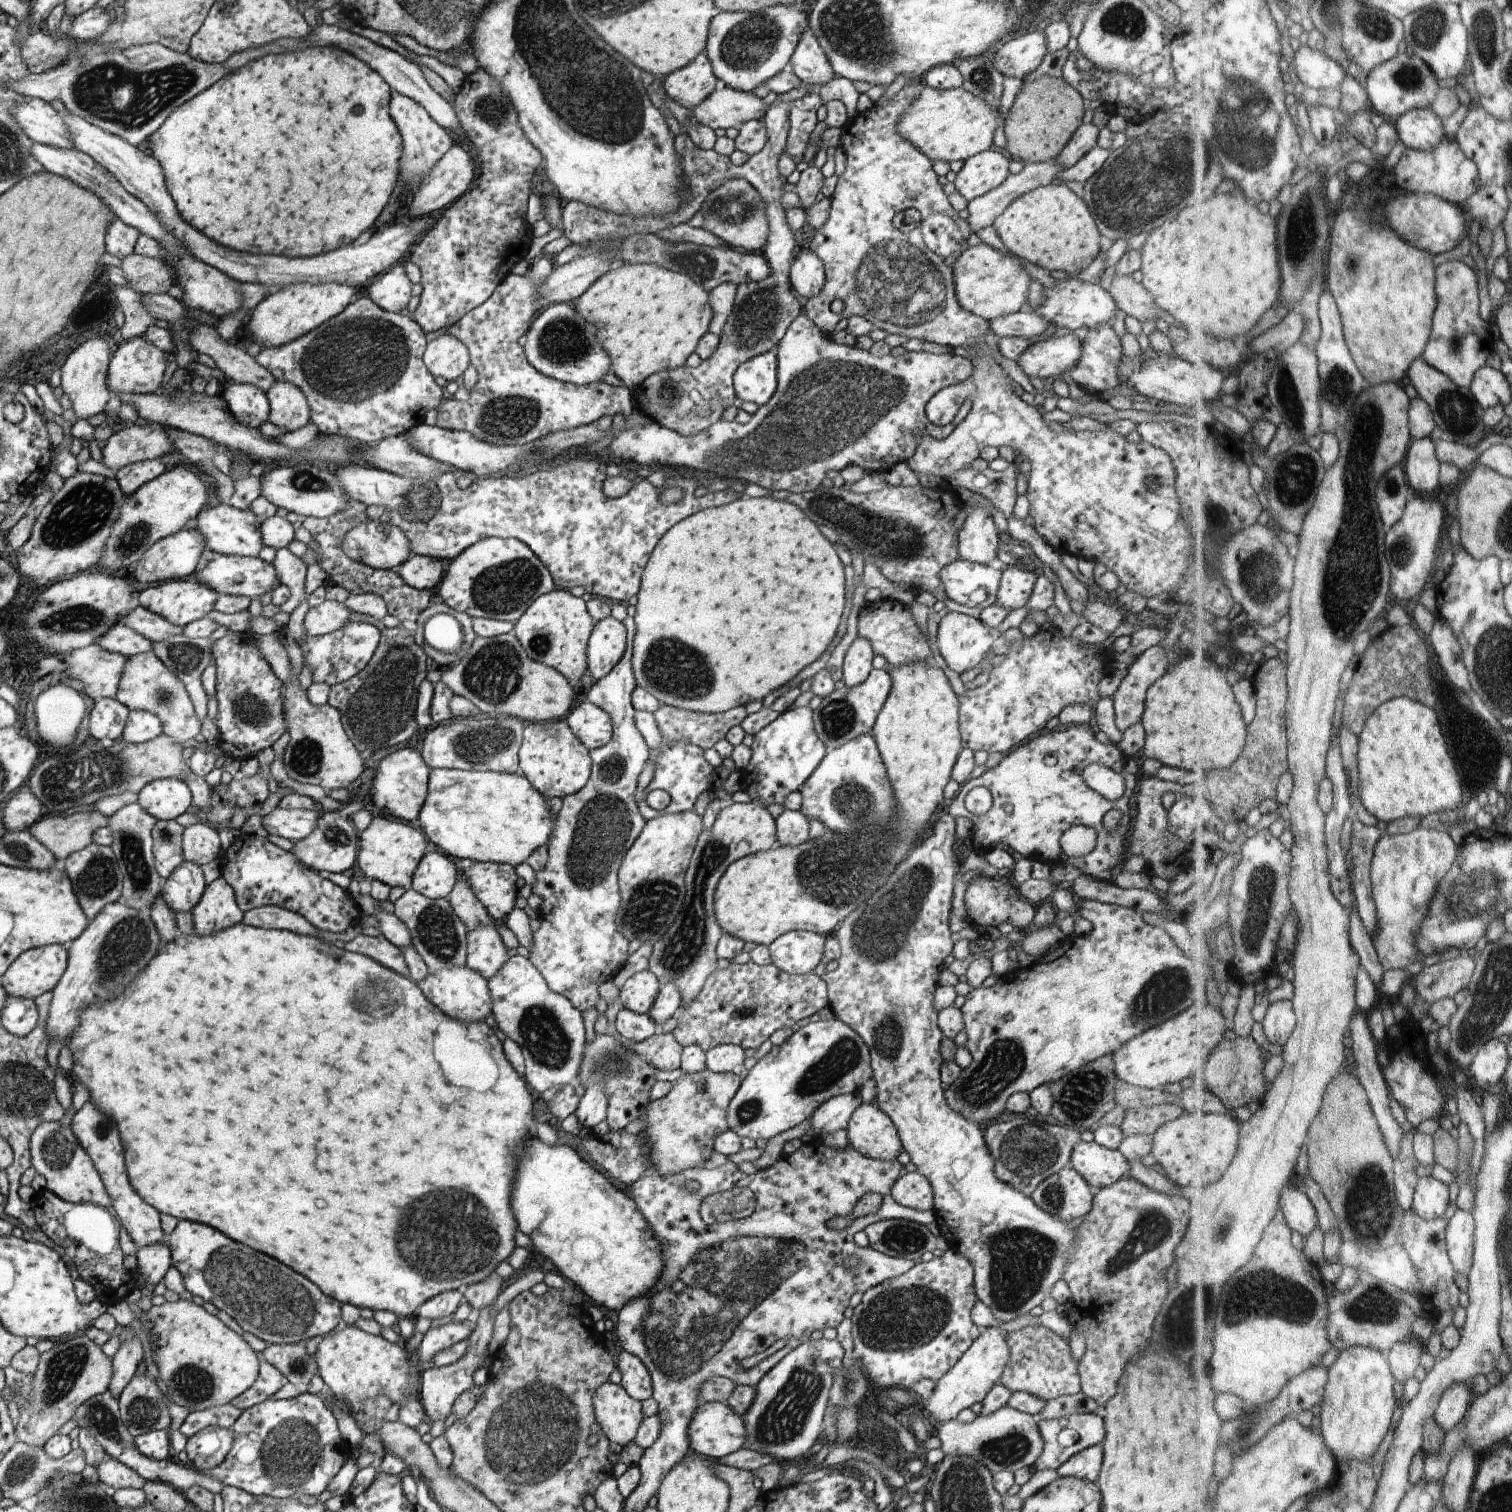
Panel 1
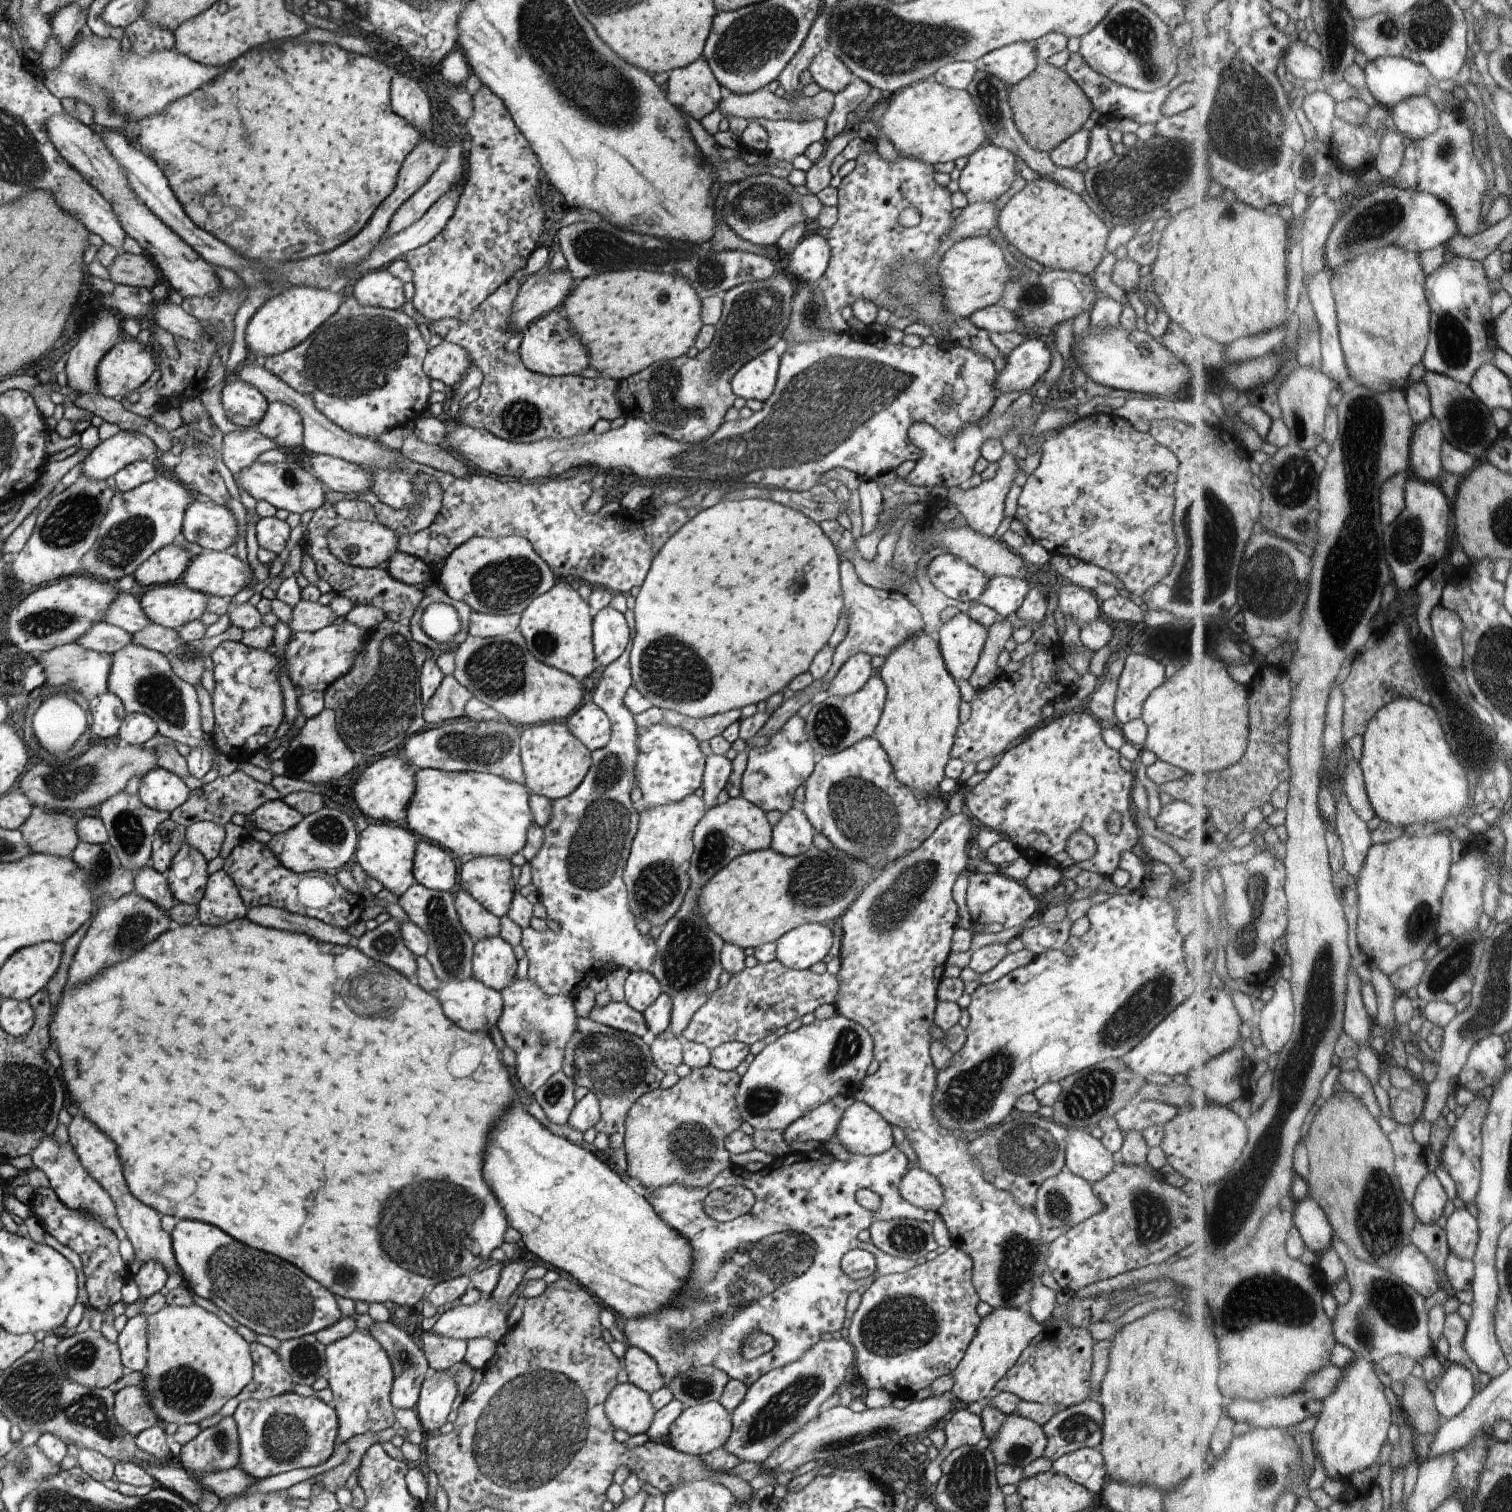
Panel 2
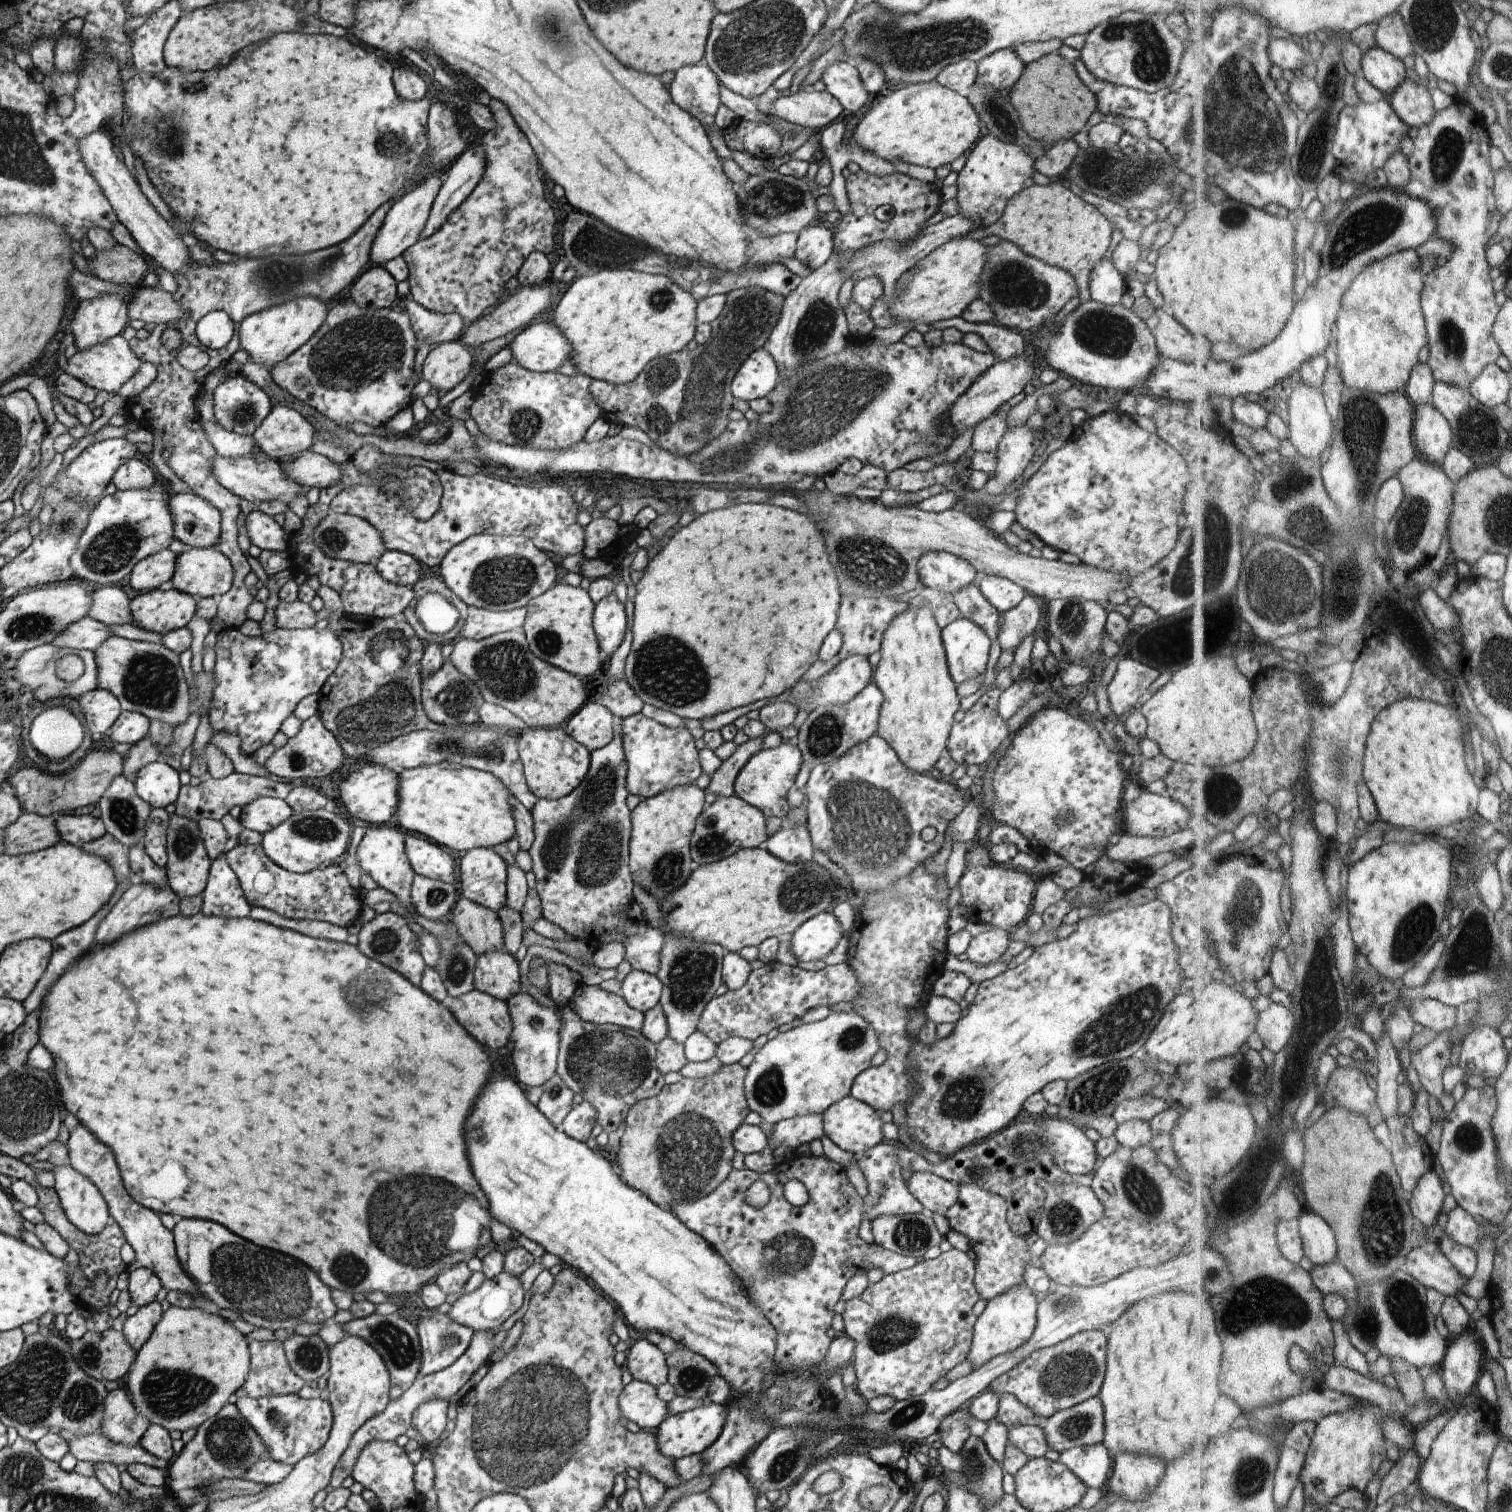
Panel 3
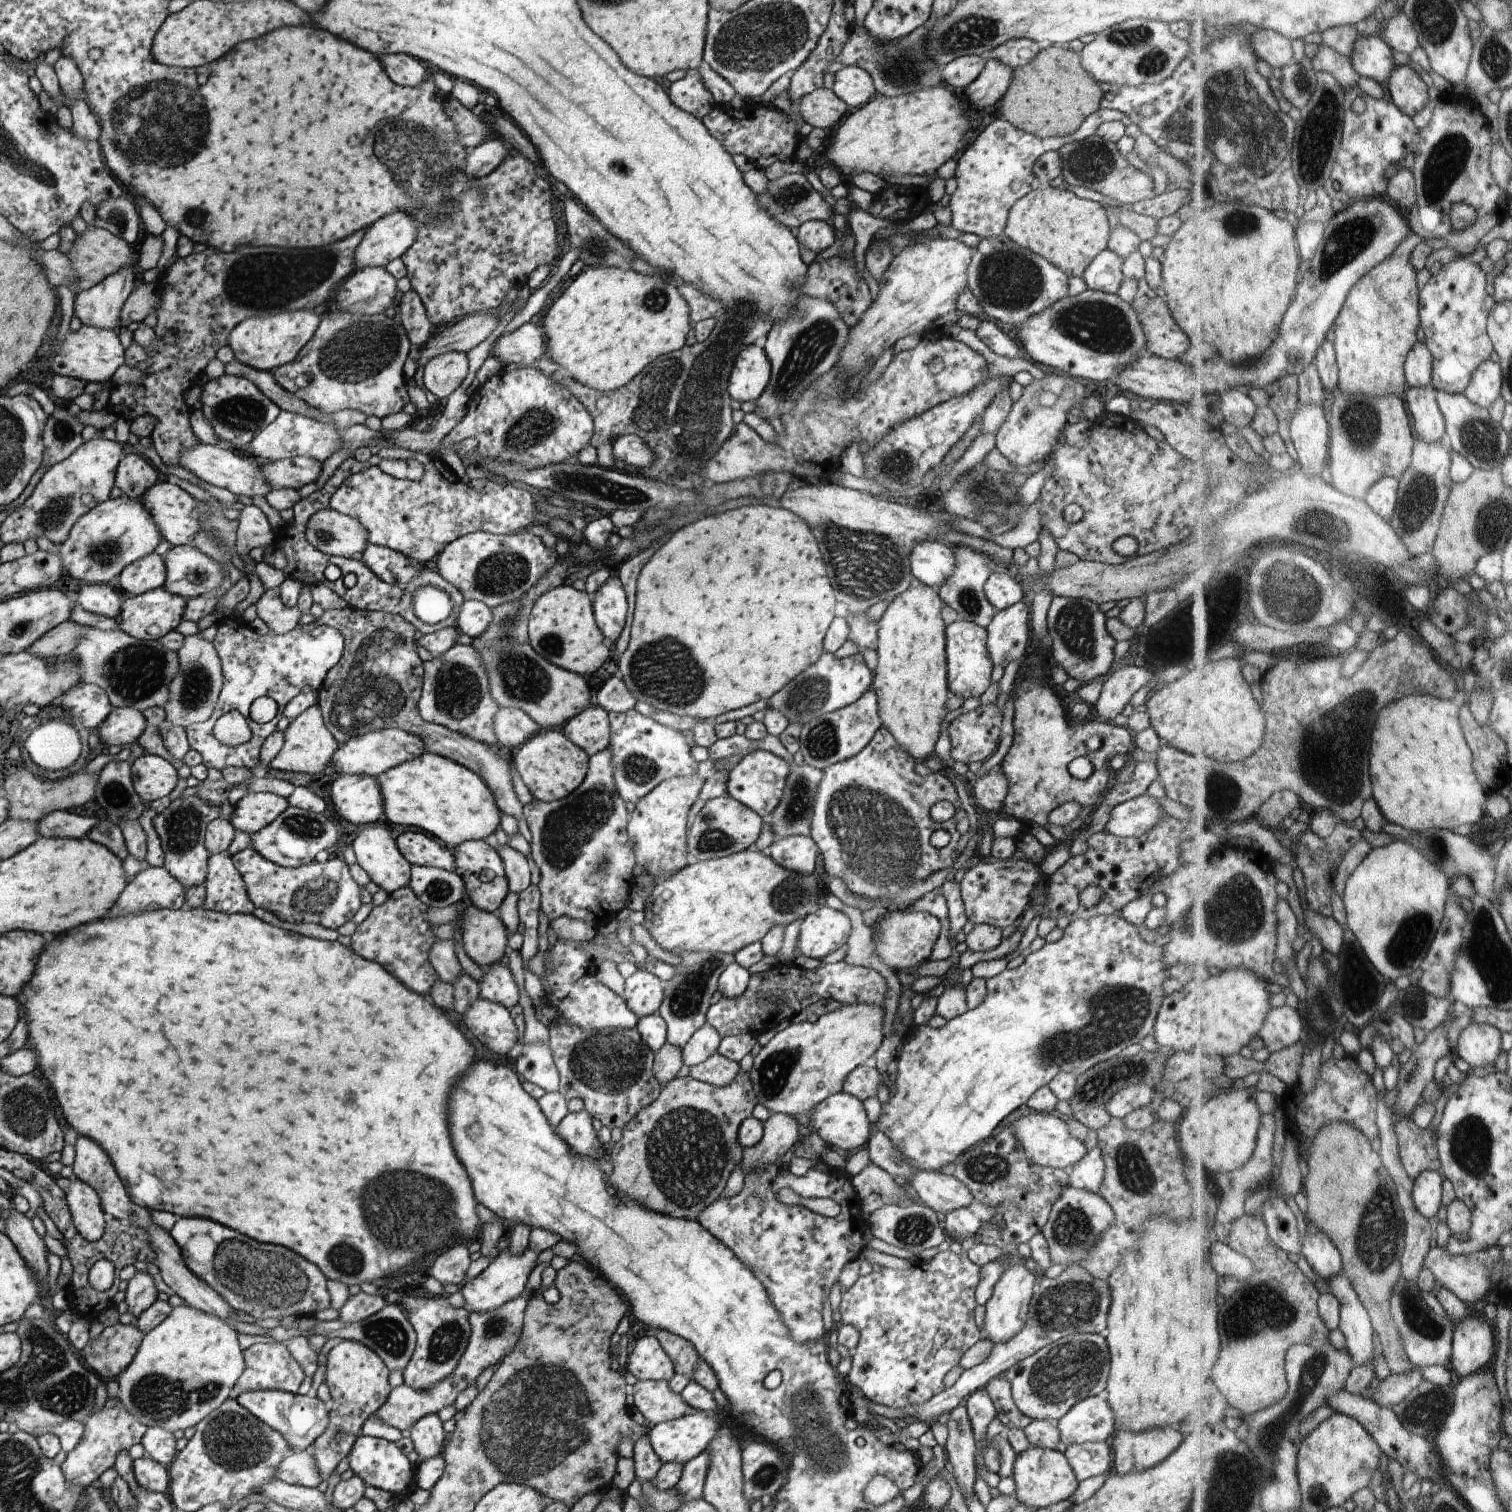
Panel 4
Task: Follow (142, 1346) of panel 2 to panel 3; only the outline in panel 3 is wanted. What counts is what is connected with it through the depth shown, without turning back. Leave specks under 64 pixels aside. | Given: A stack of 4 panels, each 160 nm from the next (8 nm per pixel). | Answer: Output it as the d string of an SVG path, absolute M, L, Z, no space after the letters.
M160 1303L138 1307L136 1314L129 1316L123 1324L123 1334L128 1342L139 1352L139 1348L150 1338L156 1323L162 1318L163 1311Z

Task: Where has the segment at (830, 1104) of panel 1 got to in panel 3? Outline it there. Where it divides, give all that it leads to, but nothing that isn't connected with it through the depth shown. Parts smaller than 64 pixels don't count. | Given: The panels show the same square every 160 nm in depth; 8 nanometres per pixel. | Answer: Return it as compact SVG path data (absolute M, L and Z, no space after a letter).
M822 1115L795 1116L774 1123L769 1145L777 1152L795 1151L801 1144L824 1136Z

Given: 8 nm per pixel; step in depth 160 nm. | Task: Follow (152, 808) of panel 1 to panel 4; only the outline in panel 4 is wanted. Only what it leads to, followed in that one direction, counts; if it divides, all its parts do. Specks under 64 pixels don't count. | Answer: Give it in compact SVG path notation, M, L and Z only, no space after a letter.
M148 752L136 757L131 764L134 790L142 802L168 797L178 782L178 771L168 759Z

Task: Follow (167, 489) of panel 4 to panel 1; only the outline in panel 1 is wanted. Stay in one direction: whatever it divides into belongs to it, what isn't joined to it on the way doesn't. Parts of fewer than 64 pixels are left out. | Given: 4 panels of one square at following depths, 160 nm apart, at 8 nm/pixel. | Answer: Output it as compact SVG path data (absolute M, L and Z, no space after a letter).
M227 505L207 506L199 512L195 519L196 528L203 534L205 545L221 555L238 555L243 557L256 557L262 548L262 522L248 509L247 511Z

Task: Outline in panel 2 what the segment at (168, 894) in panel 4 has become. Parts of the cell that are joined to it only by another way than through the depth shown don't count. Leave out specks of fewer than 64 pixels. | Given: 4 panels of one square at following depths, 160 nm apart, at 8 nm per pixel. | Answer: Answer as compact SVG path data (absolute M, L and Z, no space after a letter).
M136 892L125 894L117 899L103 898L97 907L98 912L69 966L66 987L72 988L75 984L86 982L94 974L102 972L106 966L126 960L134 950L140 950L144 944L152 942L156 936L167 932L170 928L171 918L168 913Z

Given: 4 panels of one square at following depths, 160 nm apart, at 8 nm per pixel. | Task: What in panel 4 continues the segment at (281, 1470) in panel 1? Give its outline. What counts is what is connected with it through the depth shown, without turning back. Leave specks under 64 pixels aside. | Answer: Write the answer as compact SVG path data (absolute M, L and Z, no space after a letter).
M266 1389L241 1392L236 1398L256 1418L274 1427L287 1439L292 1451L308 1449L313 1442L327 1429L329 1423L328 1402L324 1404L316 1394L312 1397L304 1394L294 1394L281 1390Z

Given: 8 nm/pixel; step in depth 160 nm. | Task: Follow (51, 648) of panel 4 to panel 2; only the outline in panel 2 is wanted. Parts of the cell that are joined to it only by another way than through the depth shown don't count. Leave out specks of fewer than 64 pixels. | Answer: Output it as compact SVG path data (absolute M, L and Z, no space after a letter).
M100 621L91 626L90 632L78 637L75 643L86 650L112 654L132 643L132 635L120 627Z

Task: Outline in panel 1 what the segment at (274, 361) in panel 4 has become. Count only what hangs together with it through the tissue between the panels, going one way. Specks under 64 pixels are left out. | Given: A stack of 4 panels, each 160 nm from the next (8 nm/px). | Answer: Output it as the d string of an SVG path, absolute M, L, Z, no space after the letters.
M292 283L281 287L278 292L268 294L250 313L245 328L251 336L251 342L256 342L261 348L278 348L295 341L311 332L323 322L340 314L352 302L354 288L344 283Z

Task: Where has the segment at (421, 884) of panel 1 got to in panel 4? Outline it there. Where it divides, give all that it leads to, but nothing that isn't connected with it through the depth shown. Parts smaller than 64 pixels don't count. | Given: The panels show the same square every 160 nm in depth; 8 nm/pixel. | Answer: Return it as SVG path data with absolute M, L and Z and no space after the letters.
M405 830L395 841L398 850L411 865L438 867L455 872L454 855L432 835Z

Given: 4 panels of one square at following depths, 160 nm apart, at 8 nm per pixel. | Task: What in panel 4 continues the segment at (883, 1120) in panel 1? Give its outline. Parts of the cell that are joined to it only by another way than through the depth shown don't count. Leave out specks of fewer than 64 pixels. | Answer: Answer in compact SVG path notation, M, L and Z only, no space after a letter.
M844 1091L833 1094L817 1104L809 1117L811 1119L809 1128L818 1133L818 1136L832 1148L850 1154L866 1147L871 1133L871 1122L859 1098Z

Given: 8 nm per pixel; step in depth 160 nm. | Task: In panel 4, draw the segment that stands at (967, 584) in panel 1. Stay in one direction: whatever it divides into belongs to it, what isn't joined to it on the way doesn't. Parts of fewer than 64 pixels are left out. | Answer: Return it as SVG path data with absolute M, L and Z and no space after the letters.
M925 540L913 544L909 563L913 578L938 589L951 575L955 558L949 544Z

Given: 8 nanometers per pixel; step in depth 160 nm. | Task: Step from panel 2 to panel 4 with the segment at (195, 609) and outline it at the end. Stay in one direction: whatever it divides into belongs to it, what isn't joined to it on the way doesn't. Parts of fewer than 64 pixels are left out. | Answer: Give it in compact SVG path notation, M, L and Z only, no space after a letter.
M164 587L134 595L122 603L120 630L137 639L159 639L176 630L183 619L187 599L170 594Z

